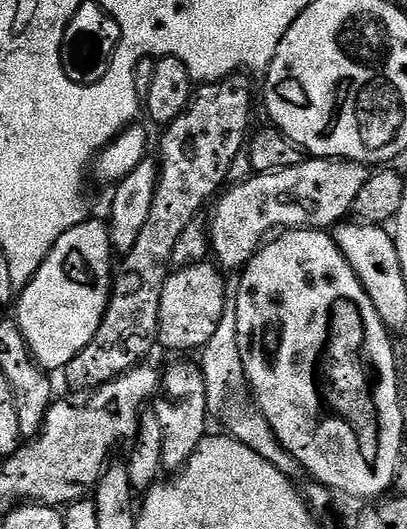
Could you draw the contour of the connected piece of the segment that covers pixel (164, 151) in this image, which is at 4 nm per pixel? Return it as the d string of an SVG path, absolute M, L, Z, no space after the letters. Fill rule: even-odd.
M237 73L197 86L186 110L163 128L158 154L160 183L154 193L154 205L150 205L150 217L142 225L134 249L115 268L112 297L98 333L94 333L94 341L63 368L62 375L74 390L91 393L114 381L133 367L141 366L152 346L157 346L158 309L172 267L174 245L186 225L202 214L203 207L208 202L209 206L229 182L230 165L234 165L249 142L253 124L252 83L248 79L251 78L247 74Z

